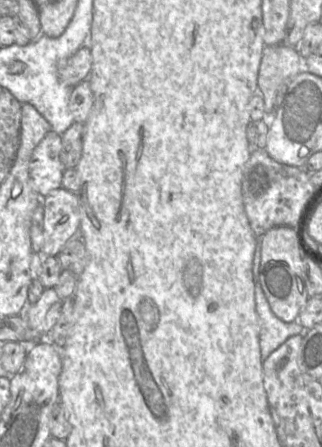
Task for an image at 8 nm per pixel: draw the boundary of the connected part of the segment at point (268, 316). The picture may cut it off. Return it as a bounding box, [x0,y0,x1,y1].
[255,283,306,360]

